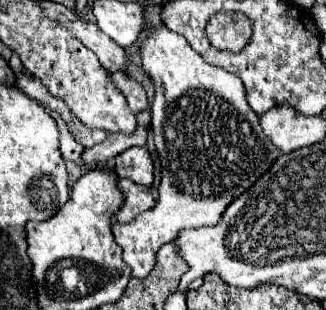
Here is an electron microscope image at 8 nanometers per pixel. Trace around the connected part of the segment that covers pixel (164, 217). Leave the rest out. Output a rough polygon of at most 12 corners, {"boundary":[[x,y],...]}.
{"boundary":[[149,27],[159,199],[113,223],[145,279],[279,157],[237,75]]}

